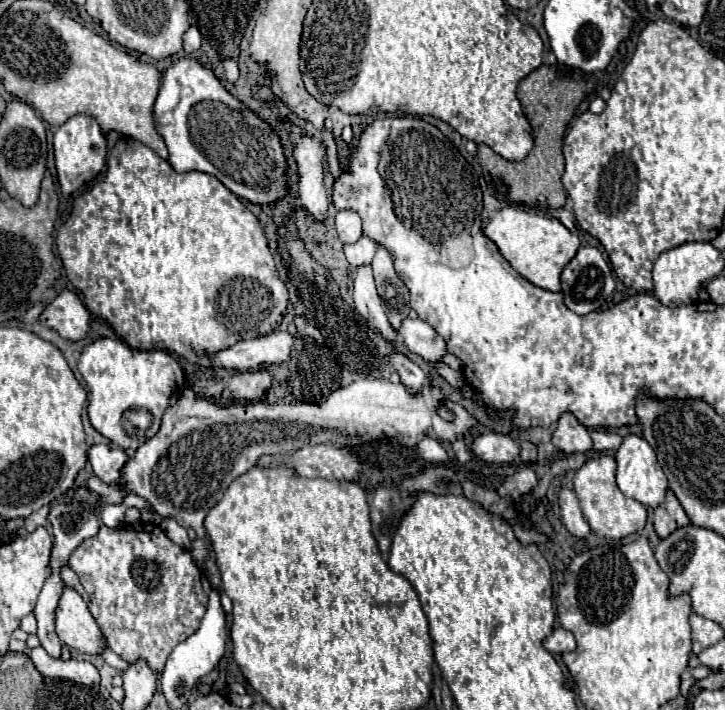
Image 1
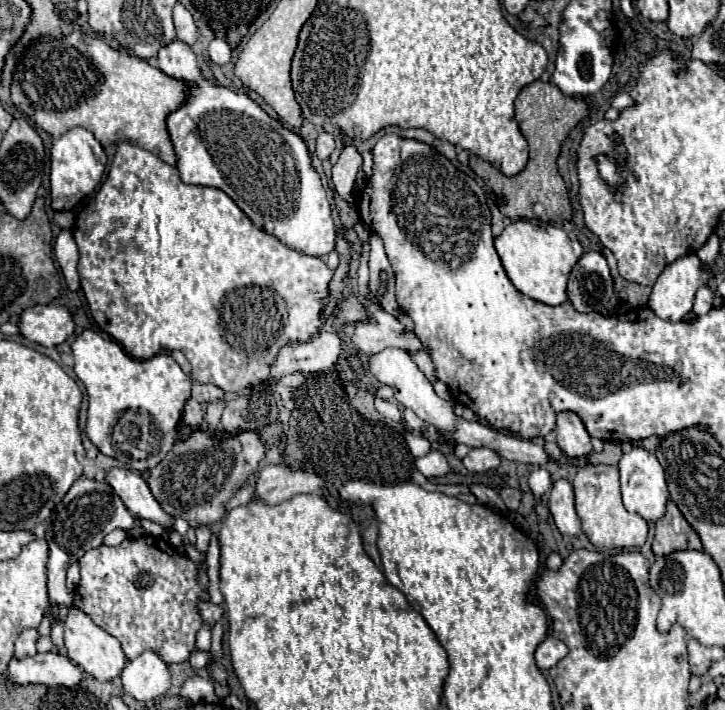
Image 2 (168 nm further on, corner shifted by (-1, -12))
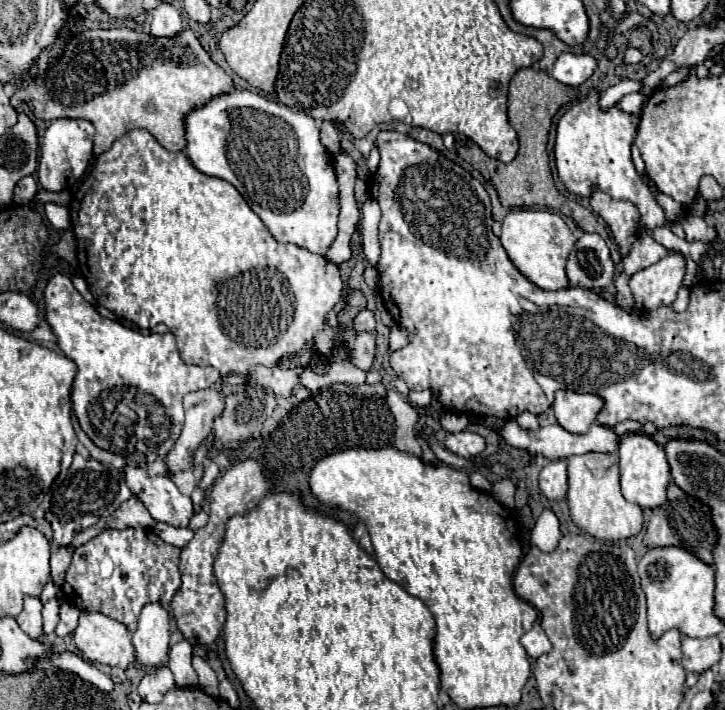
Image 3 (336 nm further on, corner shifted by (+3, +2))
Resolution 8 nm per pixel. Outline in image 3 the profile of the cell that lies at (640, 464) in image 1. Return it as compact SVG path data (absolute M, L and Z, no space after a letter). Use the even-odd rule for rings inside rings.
M626 434L622 438L618 456L620 456L620 484L624 498L642 508L662 506L666 502L666 486L670 484L670 466L666 462L664 450L646 434Z

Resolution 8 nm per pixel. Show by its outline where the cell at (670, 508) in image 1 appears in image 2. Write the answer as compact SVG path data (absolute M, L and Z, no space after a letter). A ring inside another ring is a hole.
M670 500L666 506L666 514L656 522L652 550L656 556L666 556L674 550L700 550L700 538L694 528L686 522L682 512Z

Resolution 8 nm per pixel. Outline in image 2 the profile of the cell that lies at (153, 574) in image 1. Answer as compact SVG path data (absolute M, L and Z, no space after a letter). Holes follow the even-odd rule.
M142 536L142 538L126 538L120 546L100 546L100 548L94 548L90 552L86 552L82 558L80 558L80 584L76 586L76 598L74 598L74 606L80 608L82 612L86 612L92 622L96 626L100 626L102 630L106 630L108 634L112 634L120 644L122 644L122 652L126 654L128 660L134 660L138 658L142 652L146 650L154 650L164 662L166 666L172 666L172 664L178 664L178 662L186 662L190 652L194 650L194 642L196 642L196 634L198 630L202 628L202 618L200 618L200 612L198 612L198 602L200 600L208 600L208 592L200 586L198 582L198 566L188 558L184 556L182 552L178 552L176 548L172 548L164 538L156 538L156 536Z

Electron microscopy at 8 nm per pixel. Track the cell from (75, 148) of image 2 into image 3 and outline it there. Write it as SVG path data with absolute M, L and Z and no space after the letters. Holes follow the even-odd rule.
M58 118L52 120L48 130L44 132L44 144L40 152L38 164L38 180L42 188L50 192L60 192L72 186L88 168L92 158L92 140L94 140L94 126L88 120L72 120L72 118Z

